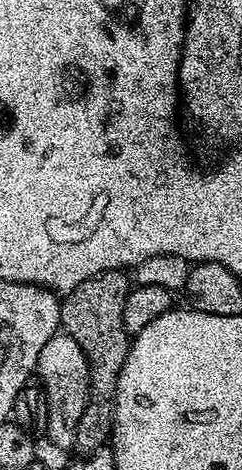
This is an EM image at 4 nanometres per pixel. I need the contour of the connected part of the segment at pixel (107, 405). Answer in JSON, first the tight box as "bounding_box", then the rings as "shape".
{"bounding_box":[61,271,132,454],"shape":[[[125,271],[101,272],[61,297],[61,331],[80,342],[90,367],[90,400],[84,406],[74,439],[74,448],[82,454],[107,447],[114,431],[114,395],[132,339],[124,326],[124,310],[131,287],[131,277]]]}

